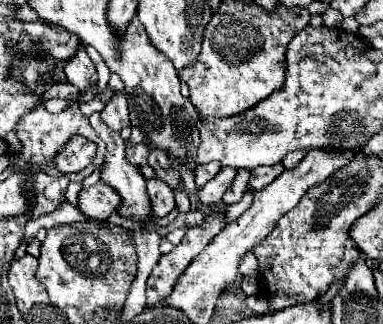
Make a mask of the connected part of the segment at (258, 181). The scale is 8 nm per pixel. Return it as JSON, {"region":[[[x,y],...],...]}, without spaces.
{"region":[[[278,162],[274,166],[258,166],[250,172],[250,186],[254,190],[262,190],[264,186],[268,186],[276,176],[280,176],[284,170],[284,166]]]}

